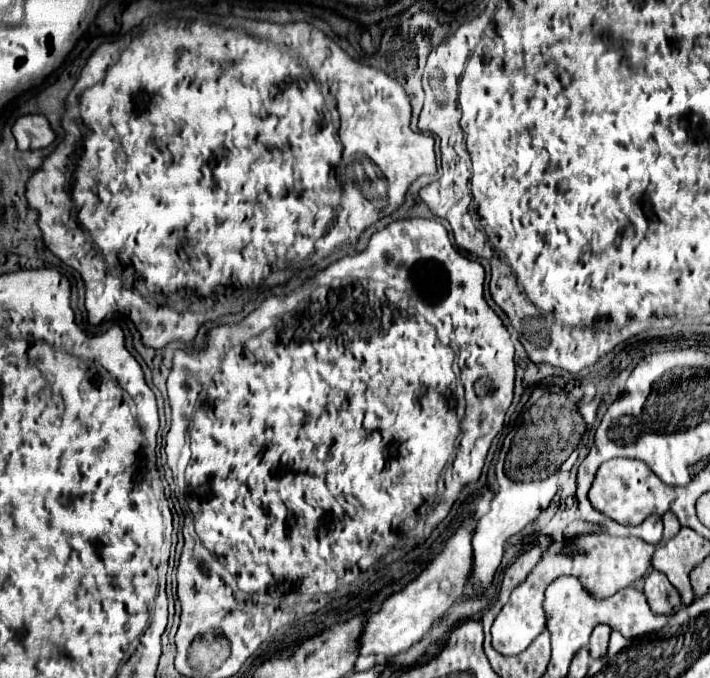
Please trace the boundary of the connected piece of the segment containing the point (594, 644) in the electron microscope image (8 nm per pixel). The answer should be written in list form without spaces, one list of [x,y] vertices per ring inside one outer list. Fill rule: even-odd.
[[[605,625],[595,627],[595,631],[591,635],[591,643],[589,643],[589,653],[593,659],[605,655],[605,651],[609,647],[609,635],[611,635],[611,627],[605,627]]]

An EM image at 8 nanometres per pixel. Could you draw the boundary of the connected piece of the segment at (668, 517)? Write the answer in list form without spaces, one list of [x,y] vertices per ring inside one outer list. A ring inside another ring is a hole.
[[[665,513],[663,515],[663,523],[665,523],[665,531],[663,531],[661,543],[667,543],[673,535],[677,535],[677,531],[681,529],[681,523],[679,523],[679,519],[673,513]]]

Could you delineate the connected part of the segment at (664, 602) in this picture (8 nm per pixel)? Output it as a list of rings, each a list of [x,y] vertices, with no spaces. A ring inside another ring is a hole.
[[[651,571],[645,579],[643,593],[647,597],[647,603],[655,615],[673,617],[681,603],[681,595],[677,595],[677,589],[669,583],[669,579],[661,571]]]

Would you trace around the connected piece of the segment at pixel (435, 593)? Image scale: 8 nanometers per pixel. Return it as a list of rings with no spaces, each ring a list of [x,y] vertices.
[[[469,517],[445,543],[445,549],[415,581],[411,581],[399,593],[393,593],[379,611],[367,617],[363,633],[359,637],[359,655],[375,655],[379,661],[395,657],[397,653],[407,651],[411,645],[415,645],[431,629],[431,625],[447,613],[447,609],[463,595],[467,587],[465,581],[469,579],[469,571],[473,567],[471,533],[473,519]]]

